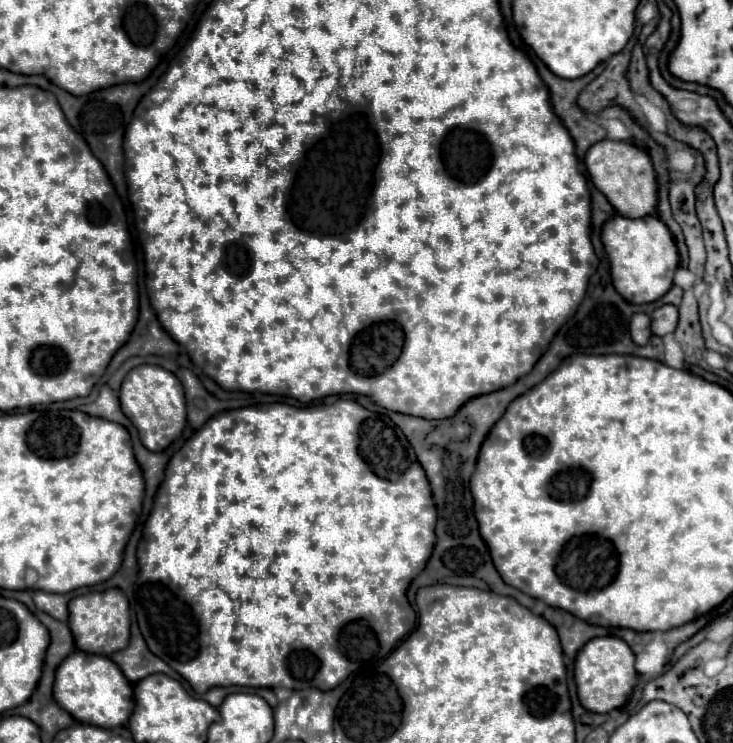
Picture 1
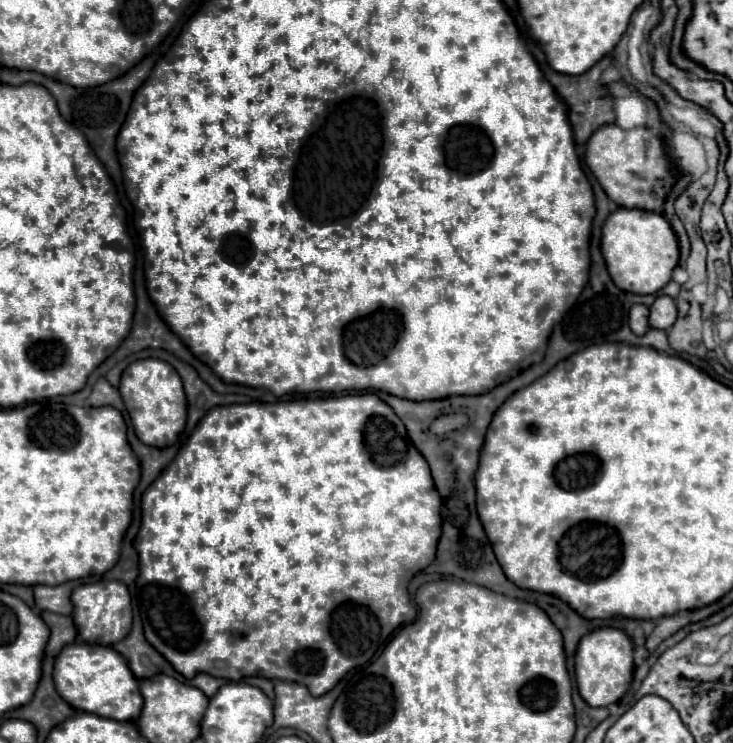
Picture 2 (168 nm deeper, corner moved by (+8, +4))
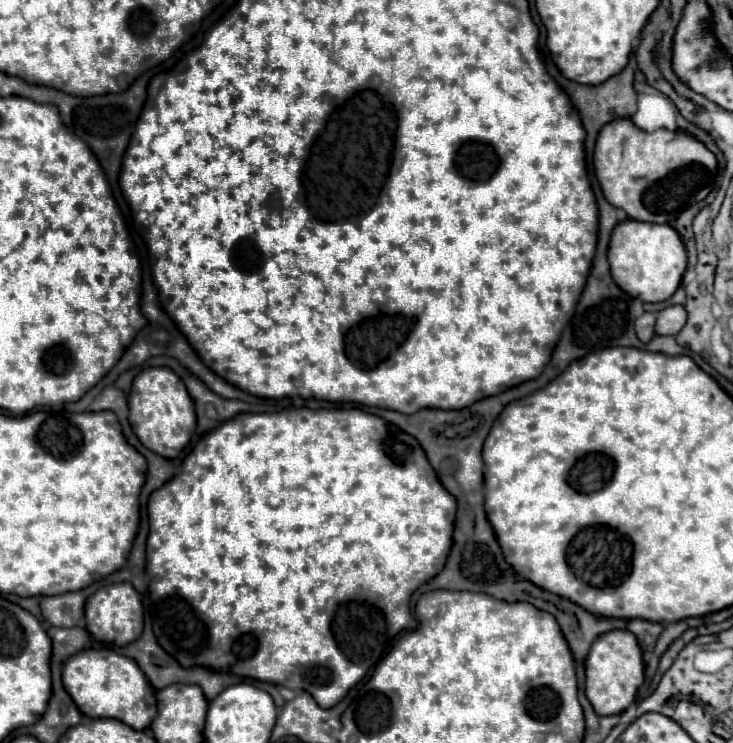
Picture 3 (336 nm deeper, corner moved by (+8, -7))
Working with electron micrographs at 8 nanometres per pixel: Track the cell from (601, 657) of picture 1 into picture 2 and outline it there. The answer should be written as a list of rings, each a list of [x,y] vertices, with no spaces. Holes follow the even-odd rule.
[[[598,628],[586,634],[576,650],[574,668],[576,668],[576,684],[580,696],[590,706],[610,706],[618,702],[632,682],[634,662],[632,662],[634,646],[630,638],[618,628]]]

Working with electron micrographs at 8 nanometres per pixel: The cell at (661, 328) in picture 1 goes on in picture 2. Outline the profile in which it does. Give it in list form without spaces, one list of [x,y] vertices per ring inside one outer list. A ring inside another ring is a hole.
[[[658,296],[650,306],[650,326],[658,330],[668,330],[676,320],[676,304],[670,296]]]

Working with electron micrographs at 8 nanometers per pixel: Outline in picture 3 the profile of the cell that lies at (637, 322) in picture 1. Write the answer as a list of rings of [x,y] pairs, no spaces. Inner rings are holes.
[[[644,313],[636,319],[636,335],[642,343],[648,343],[654,337],[654,323],[656,323],[656,313]]]

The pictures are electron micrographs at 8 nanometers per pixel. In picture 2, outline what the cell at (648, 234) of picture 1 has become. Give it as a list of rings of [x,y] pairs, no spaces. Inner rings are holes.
[[[618,208],[612,212],[602,226],[602,256],[608,266],[608,274],[624,292],[632,294],[654,294],[662,290],[678,264],[678,240],[668,220],[658,212]]]

